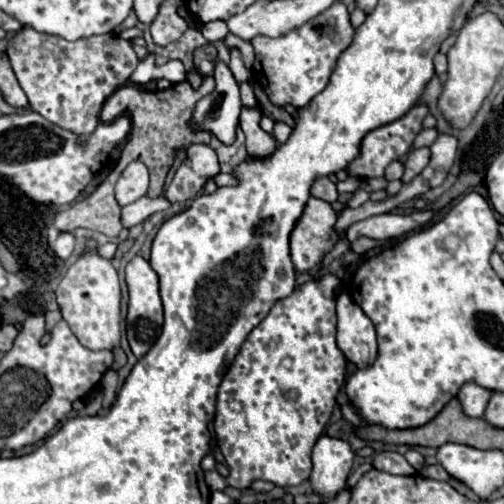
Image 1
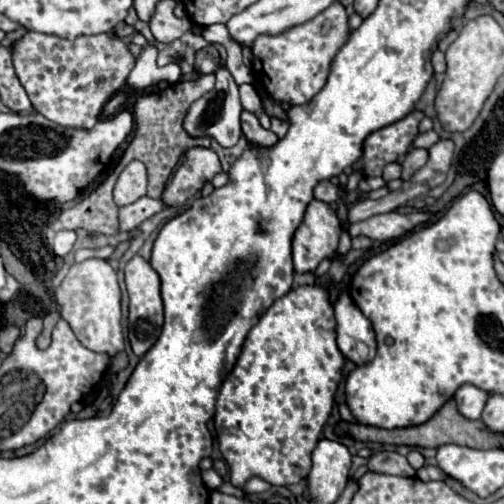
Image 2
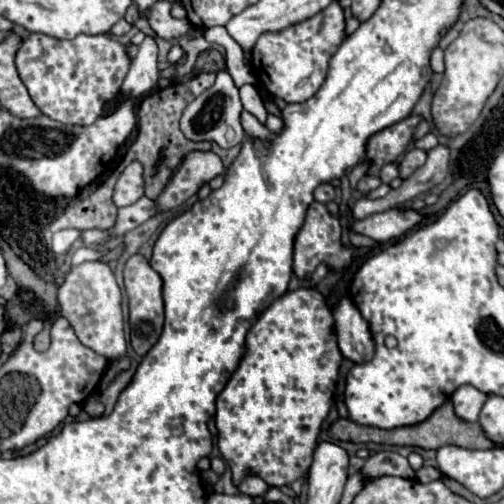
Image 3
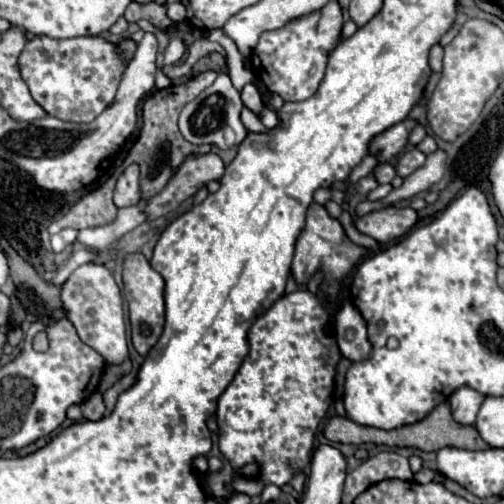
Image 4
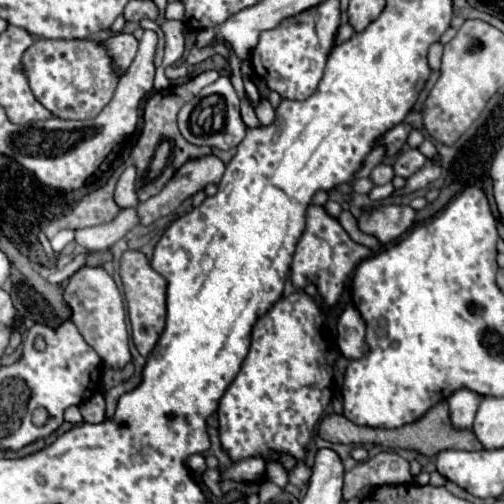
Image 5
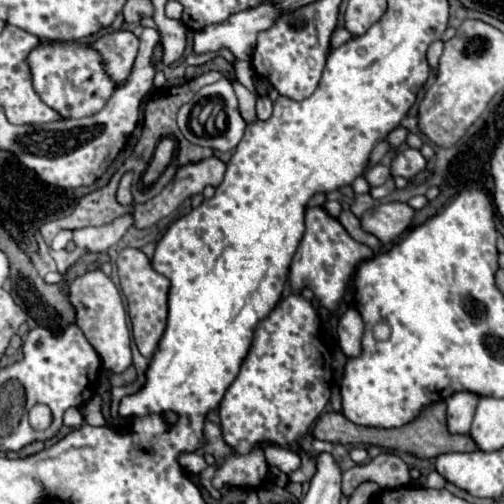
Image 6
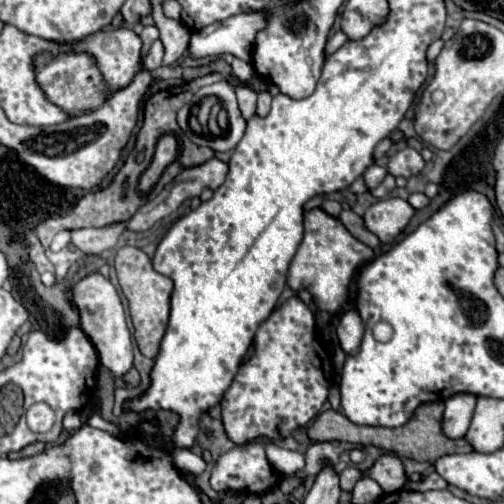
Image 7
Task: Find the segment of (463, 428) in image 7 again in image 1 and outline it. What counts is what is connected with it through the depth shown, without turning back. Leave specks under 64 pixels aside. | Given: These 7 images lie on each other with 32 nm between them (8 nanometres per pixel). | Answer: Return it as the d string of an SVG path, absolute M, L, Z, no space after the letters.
M466 382L460 392L458 392L458 400L462 402L462 408L468 416L484 416L484 410L488 406L488 400L492 396L492 390L478 386L476 382Z

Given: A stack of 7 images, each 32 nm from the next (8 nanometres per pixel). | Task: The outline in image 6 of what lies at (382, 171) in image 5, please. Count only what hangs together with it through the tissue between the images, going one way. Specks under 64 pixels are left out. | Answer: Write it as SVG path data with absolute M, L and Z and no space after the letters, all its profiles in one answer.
M378 164L378 166L370 168L370 172L366 172L366 180L370 182L370 186L382 186L388 178L392 178L392 172L388 166L382 166L382 164Z

